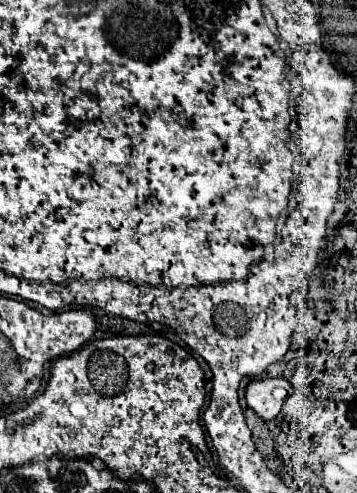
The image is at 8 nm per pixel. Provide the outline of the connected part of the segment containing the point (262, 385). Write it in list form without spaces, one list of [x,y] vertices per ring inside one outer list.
[[[259,379],[251,381],[245,391],[247,407],[253,409],[263,421],[271,421],[279,415],[283,401],[293,393],[293,387],[287,379]]]

